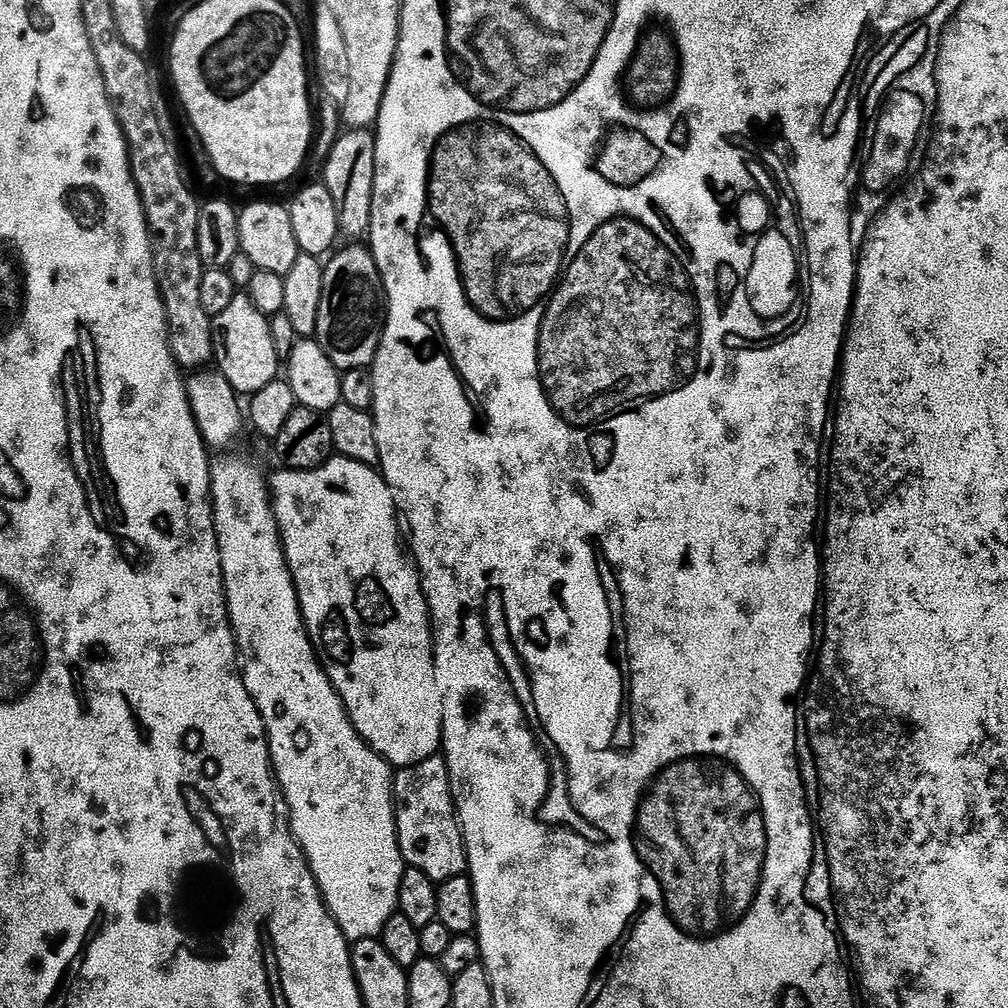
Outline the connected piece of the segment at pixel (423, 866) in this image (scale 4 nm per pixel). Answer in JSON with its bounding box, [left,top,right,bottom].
[394,755,468,882]

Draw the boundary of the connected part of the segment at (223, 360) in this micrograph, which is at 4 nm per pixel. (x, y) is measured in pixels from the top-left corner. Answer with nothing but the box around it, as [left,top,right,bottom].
[214,294,282,394]

